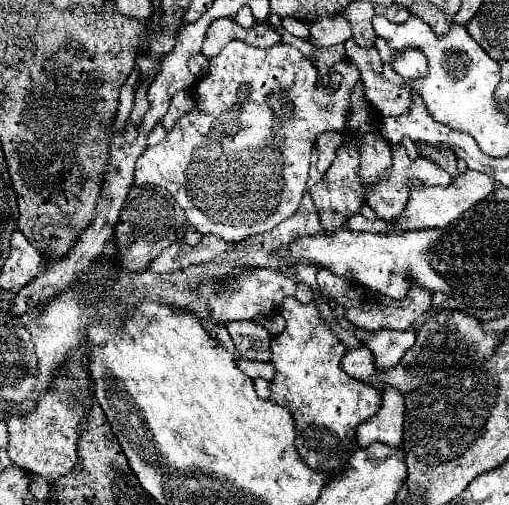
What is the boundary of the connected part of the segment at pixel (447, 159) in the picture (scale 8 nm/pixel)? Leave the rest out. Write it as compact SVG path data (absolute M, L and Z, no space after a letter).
M434 147L428 155L430 155L430 159L432 159L434 163L438 163L444 171L448 171L448 175L450 175L452 182L461 174L457 168L456 157L454 157L454 153L452 153L450 149L446 149L446 147L436 149L436 147Z

